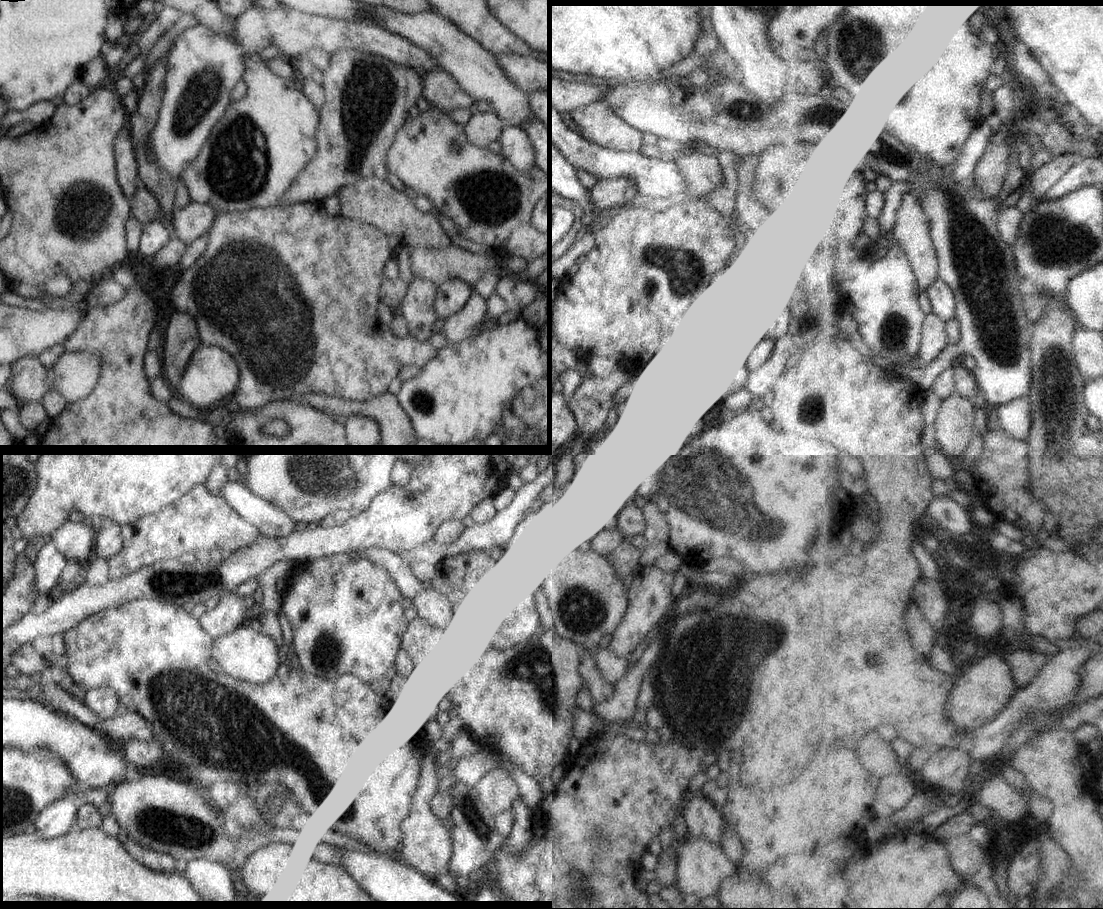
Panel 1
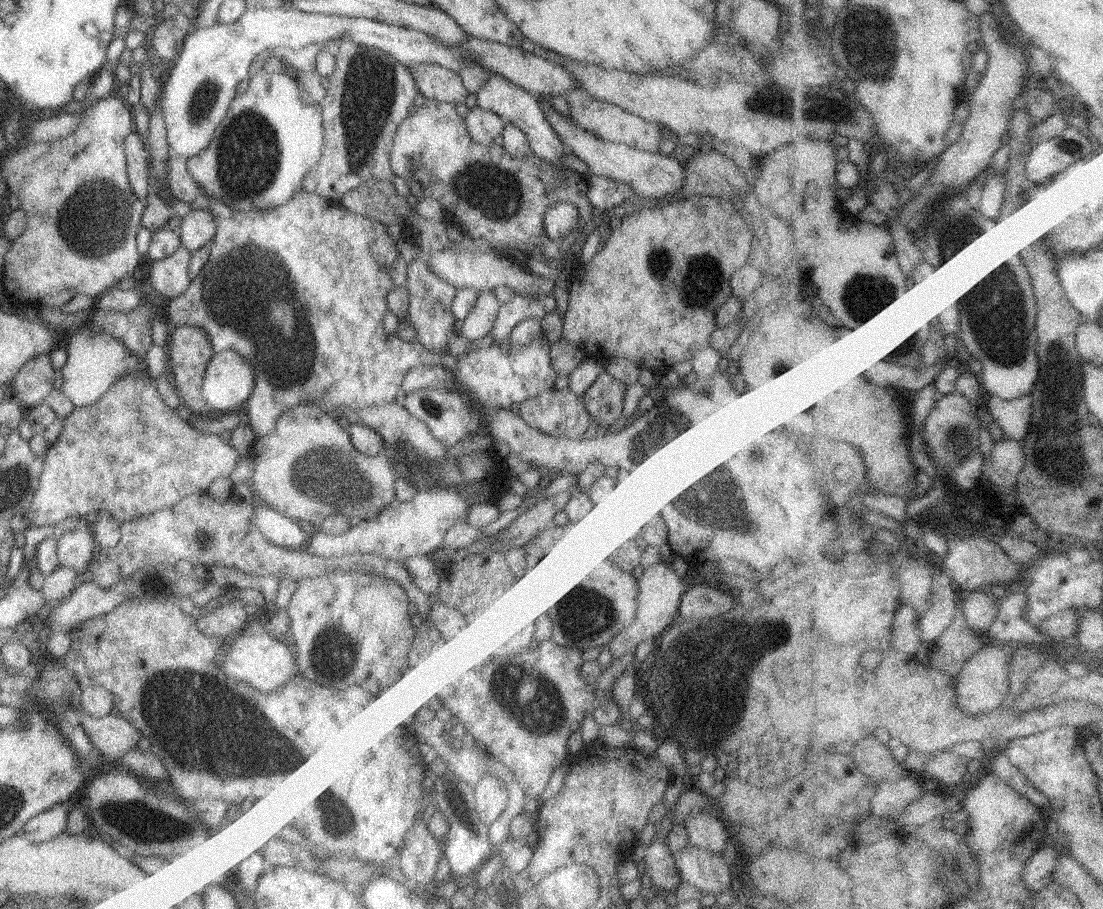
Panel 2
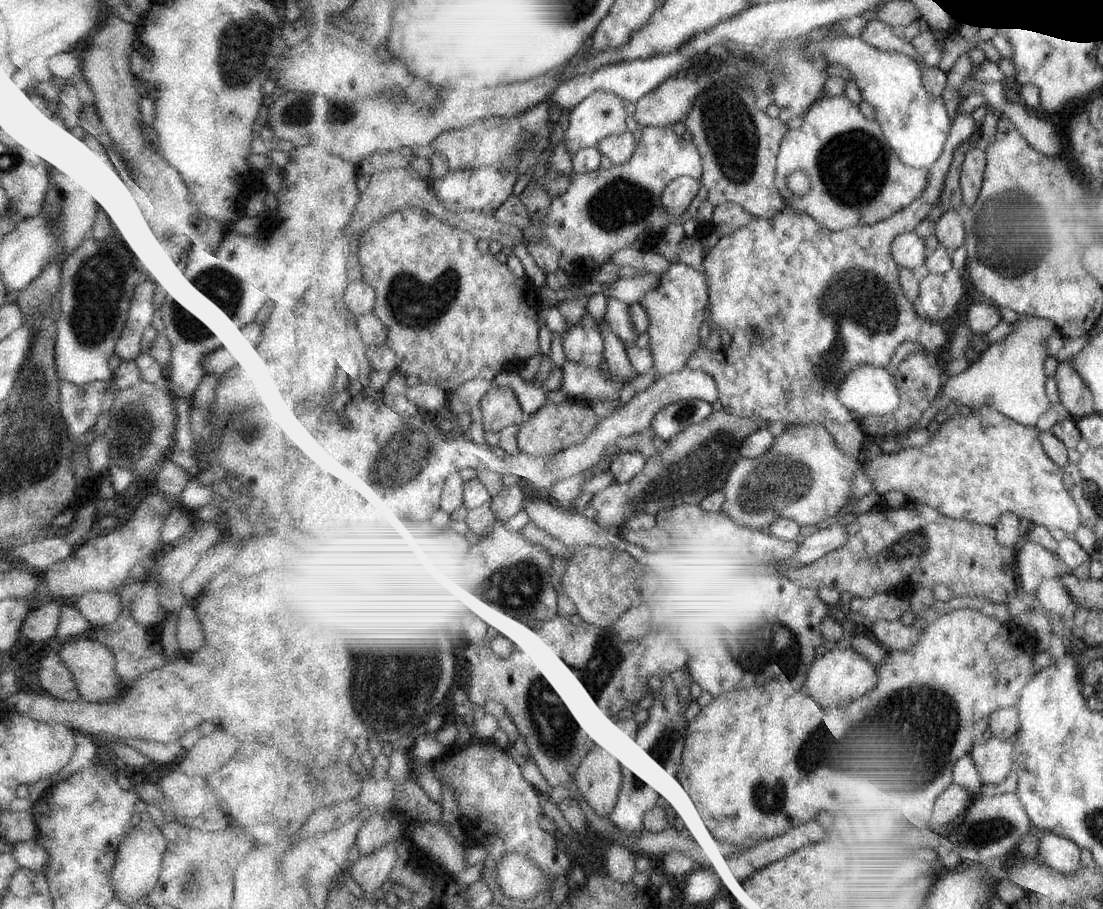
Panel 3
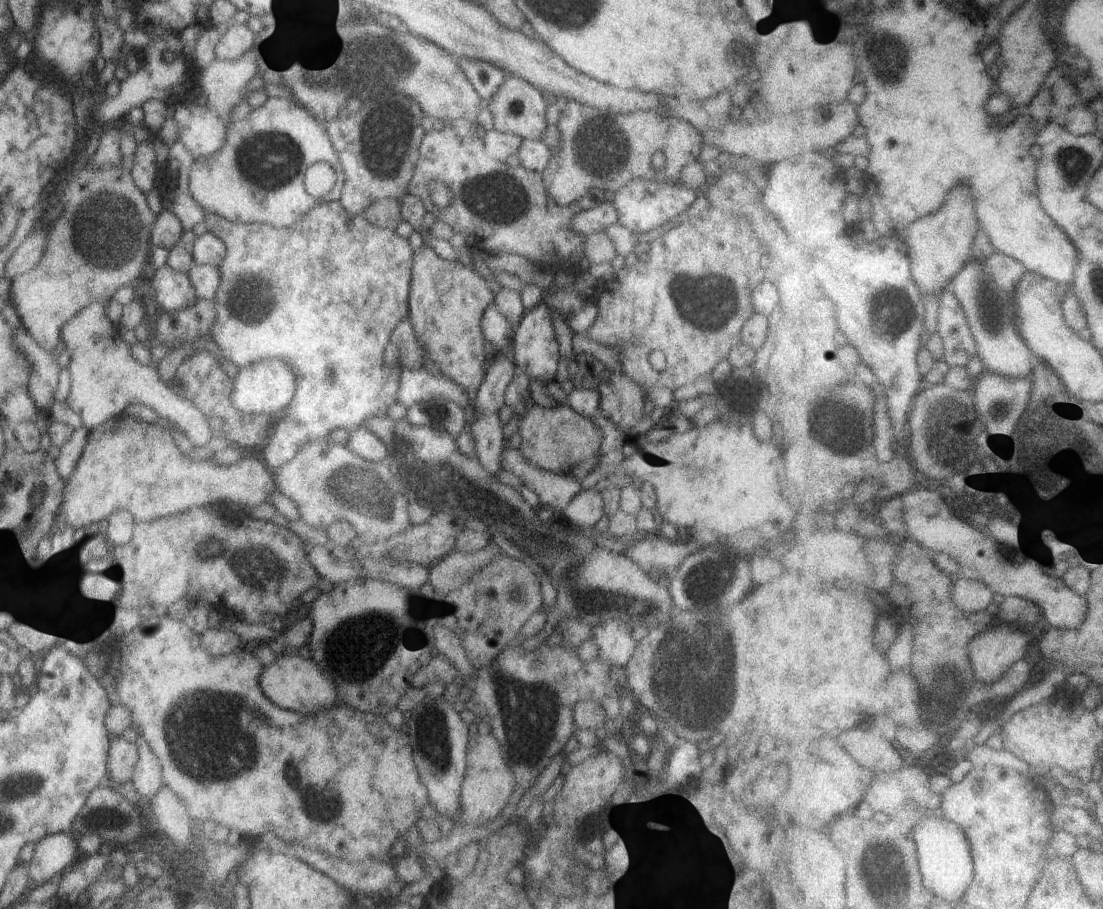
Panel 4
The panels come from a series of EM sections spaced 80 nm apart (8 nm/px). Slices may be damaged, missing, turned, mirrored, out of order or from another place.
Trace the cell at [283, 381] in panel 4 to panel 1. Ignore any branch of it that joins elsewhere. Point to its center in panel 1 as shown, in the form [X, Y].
[211, 375]

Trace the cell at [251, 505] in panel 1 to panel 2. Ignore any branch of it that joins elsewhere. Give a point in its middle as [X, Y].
[279, 530]

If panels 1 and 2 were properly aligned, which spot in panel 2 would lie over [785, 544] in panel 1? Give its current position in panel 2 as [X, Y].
[779, 547]

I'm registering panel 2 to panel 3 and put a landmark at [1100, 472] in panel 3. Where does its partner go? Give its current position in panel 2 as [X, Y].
[11, 458]

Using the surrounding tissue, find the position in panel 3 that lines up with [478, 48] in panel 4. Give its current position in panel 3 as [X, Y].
[637, 52]

